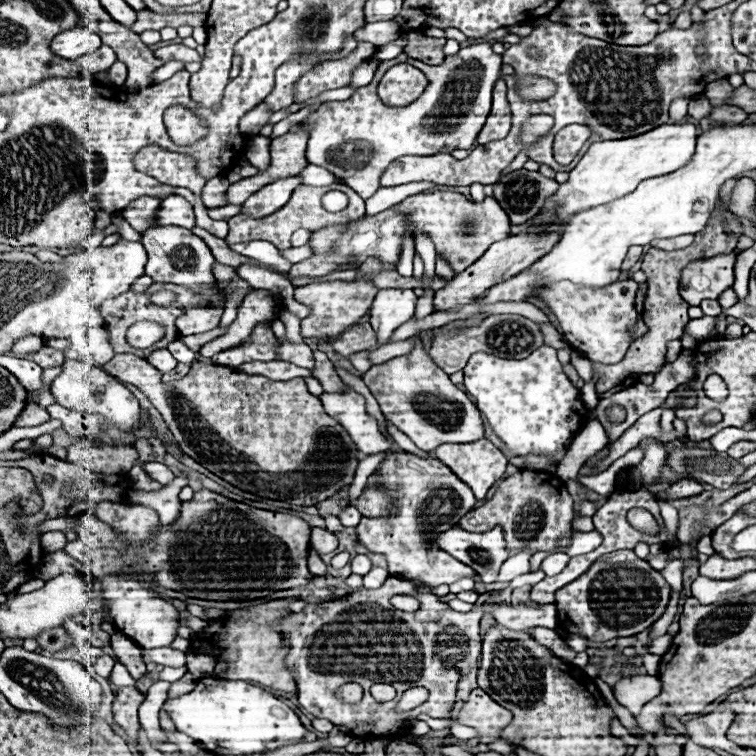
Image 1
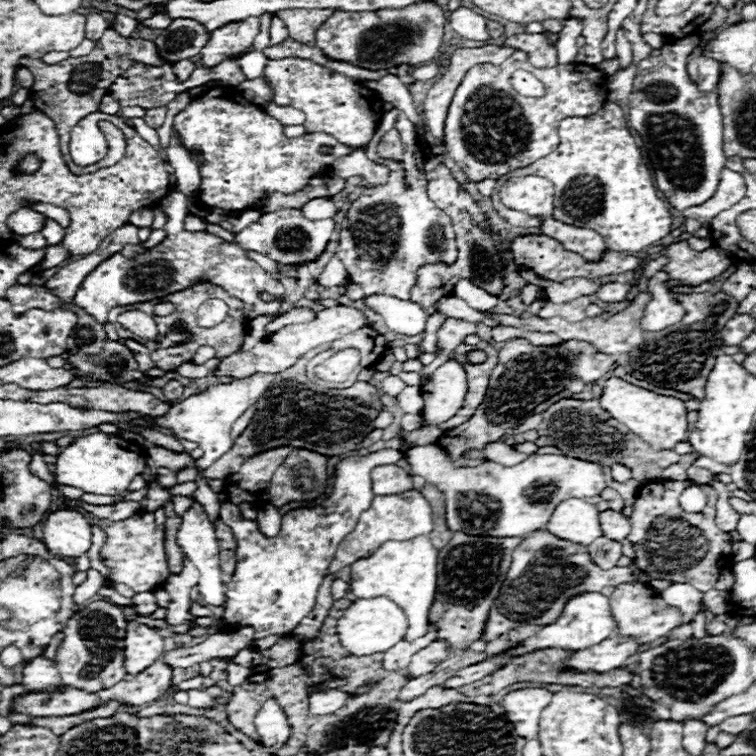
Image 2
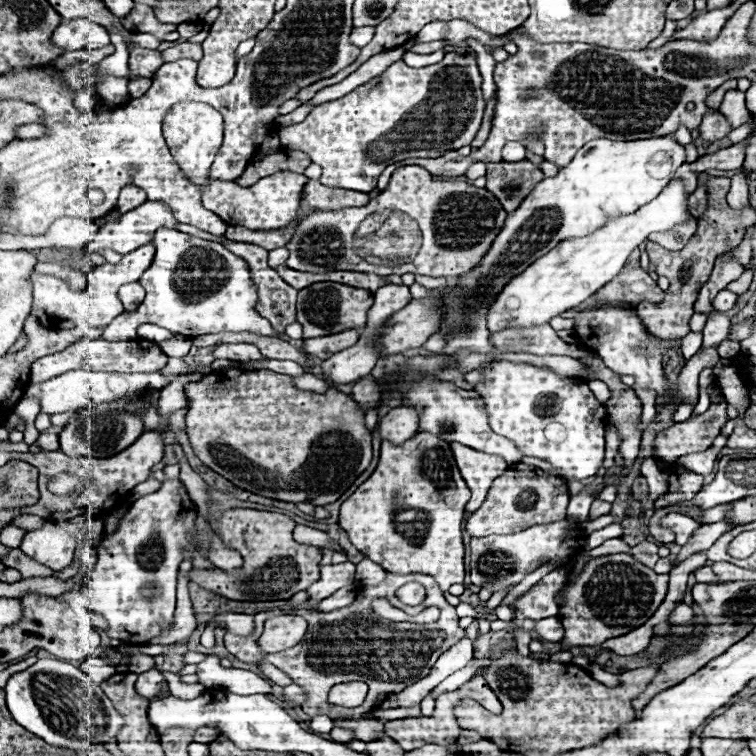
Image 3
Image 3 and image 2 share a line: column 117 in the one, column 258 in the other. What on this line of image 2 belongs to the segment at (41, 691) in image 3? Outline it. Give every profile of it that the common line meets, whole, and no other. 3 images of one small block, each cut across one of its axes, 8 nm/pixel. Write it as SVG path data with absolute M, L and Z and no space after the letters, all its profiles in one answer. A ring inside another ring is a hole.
M268 698L264 702L262 710L254 718L254 724L256 724L254 728L256 728L258 736L262 738L262 744L268 750L282 748L290 738L288 718L286 718L282 706L274 698Z

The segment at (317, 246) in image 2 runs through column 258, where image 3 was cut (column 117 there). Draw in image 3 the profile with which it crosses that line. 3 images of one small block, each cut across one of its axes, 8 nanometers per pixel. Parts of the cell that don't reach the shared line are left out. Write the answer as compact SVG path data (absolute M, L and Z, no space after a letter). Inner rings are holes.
M144 202L142 206L122 214L120 218L114 218L110 214L104 216L104 226L98 228L96 238L90 244L82 246L82 248L72 248L72 252L82 252L88 258L90 254L98 254L100 250L110 248L110 250L116 250L118 254L124 256L130 250L136 250L140 246L150 244L152 238L154 238L154 232L158 228L174 228L174 226L176 226L176 220L174 220L174 216L172 216L172 212L170 212L170 208L166 204L162 204L162 202Z

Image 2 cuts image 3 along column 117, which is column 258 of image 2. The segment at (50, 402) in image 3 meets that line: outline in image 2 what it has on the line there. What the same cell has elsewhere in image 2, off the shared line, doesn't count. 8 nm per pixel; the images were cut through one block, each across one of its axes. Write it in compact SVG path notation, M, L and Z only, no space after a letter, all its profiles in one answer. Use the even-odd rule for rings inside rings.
M256 373L248 378L236 378L228 384L210 386L200 394L194 394L178 404L172 404L170 410L162 418L152 420L152 422L156 422L162 428L170 428L176 434L176 438L196 442L204 452L198 458L198 470L204 470L232 448L232 442L234 442L230 438L232 424L236 422L240 414L244 414L244 410L254 406L264 396L270 384L272 384L272 374Z

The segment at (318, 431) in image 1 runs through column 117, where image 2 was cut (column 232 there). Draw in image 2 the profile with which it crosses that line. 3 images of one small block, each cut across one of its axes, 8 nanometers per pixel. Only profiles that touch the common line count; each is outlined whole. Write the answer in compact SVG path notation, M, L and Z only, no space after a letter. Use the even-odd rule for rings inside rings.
M332 306L332 308L324 308L318 312L318 316L308 322L308 324L290 324L280 328L278 332L266 336L262 342L258 342L250 352L242 352L242 354L232 354L226 360L220 362L216 376L230 376L230 378L246 378L252 376L256 372L268 372L268 374L276 374L282 372L290 366L296 364L296 360L300 356L304 356L308 350L324 344L324 342L332 342L342 338L348 332L354 332L362 326L368 326L368 320L362 316L360 310L356 308L348 308L348 306Z

